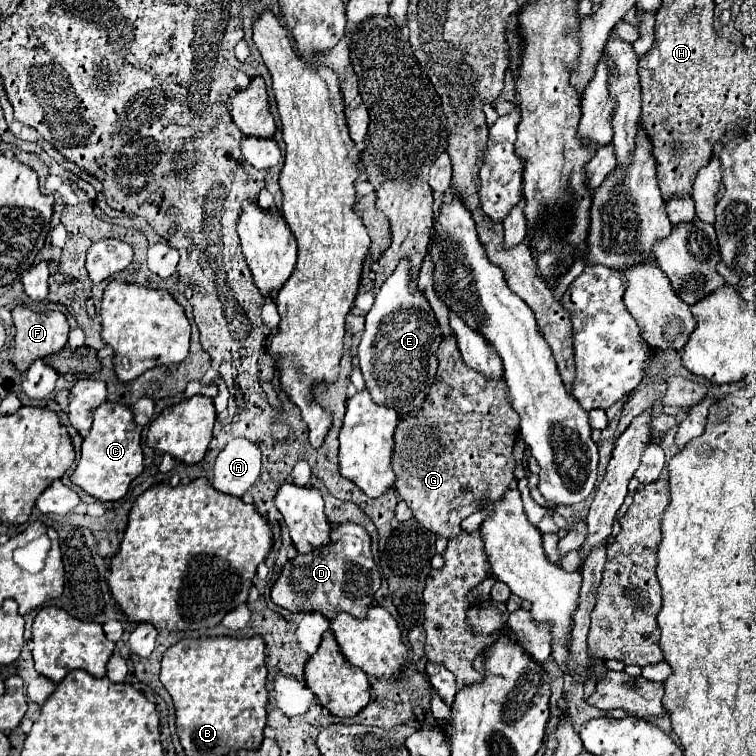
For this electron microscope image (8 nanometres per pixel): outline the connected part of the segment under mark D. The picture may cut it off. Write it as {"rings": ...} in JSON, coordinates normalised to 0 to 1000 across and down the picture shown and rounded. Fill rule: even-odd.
{"rings":[[[454,692],[438,702],[435,721],[406,734],[393,734],[374,750],[372,763],[358,779],[358,792],[380,808],[419,808],[435,821],[446,816],[446,811],[483,816],[501,774],[504,761],[491,734],[491,710],[472,692]]]}

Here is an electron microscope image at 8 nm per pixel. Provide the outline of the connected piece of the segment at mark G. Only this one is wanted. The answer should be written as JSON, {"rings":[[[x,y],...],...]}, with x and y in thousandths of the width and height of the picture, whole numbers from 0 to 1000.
{"rings":[[[589,446],[581,456],[581,493],[554,546],[530,552],[522,570],[520,620],[525,628],[522,649],[544,671],[546,684],[570,705],[597,713],[610,705],[610,689],[634,676],[639,663],[655,665],[679,634],[679,589],[687,573],[687,552],[675,534],[665,501],[648,501],[612,483],[602,446]]]}

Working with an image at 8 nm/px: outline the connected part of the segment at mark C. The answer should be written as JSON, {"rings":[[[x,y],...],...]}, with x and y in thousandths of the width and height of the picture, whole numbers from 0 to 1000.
{"rings":[[[139,530],[126,541],[126,557],[118,575],[107,589],[107,607],[94,628],[94,639],[107,644],[112,652],[131,663],[155,663],[160,660],[173,636],[189,623],[189,597],[187,575],[179,567],[176,546],[168,536]]]}

